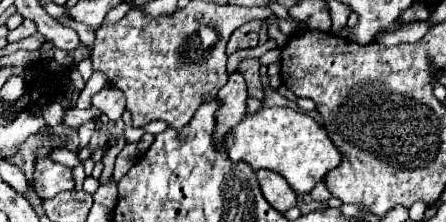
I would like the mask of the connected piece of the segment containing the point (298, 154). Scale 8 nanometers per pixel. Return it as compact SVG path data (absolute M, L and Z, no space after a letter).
M264 107L252 115L246 115L236 127L230 129L230 133L226 133L226 147L232 163L244 161L254 171L276 171L296 193L310 193L312 187L342 161L342 155L328 139L324 127L310 115L288 107Z

